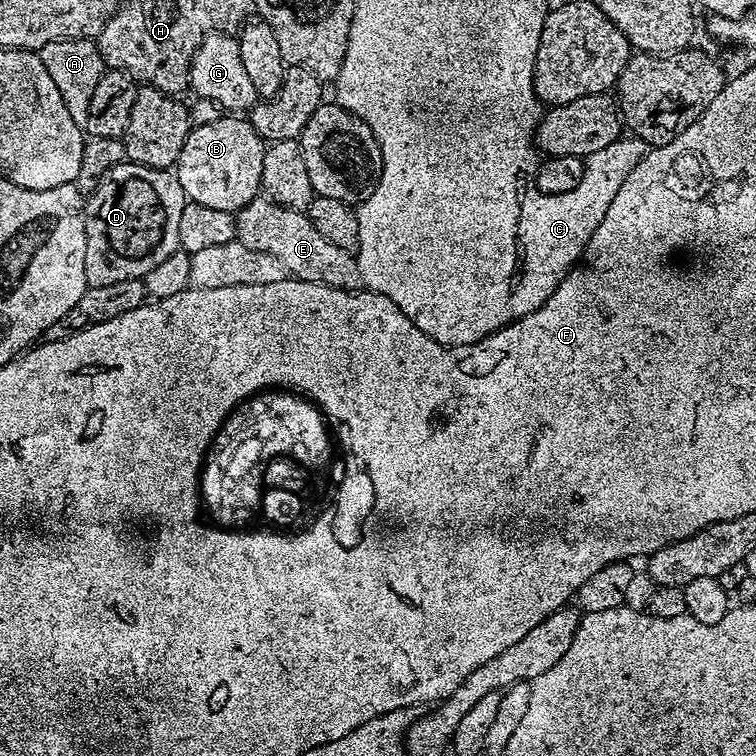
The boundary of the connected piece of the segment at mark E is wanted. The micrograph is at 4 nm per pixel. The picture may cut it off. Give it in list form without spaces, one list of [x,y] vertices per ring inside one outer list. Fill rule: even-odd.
[[[261,194],[235,213],[235,218],[236,239],[242,242],[242,246],[274,254],[274,258],[278,258],[278,262],[286,266],[289,277],[311,284],[325,284],[347,292],[359,292],[364,288],[362,270],[355,255],[342,250],[342,246],[334,246],[334,242],[329,242],[316,229],[314,222],[310,222],[307,212],[275,204],[273,200]]]

